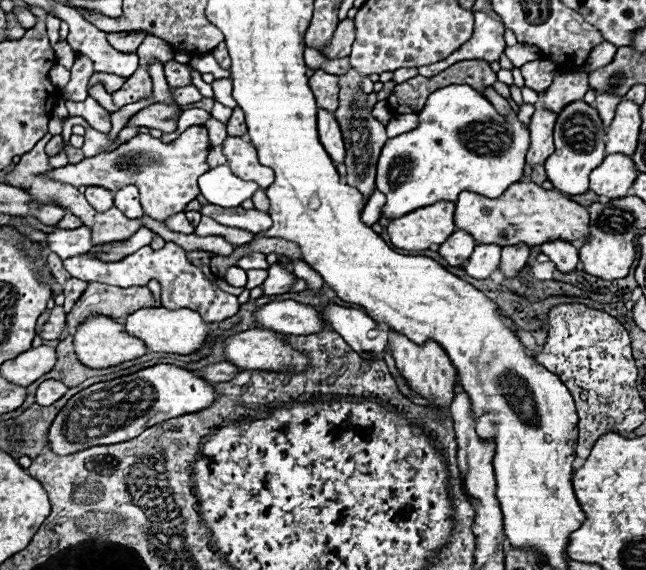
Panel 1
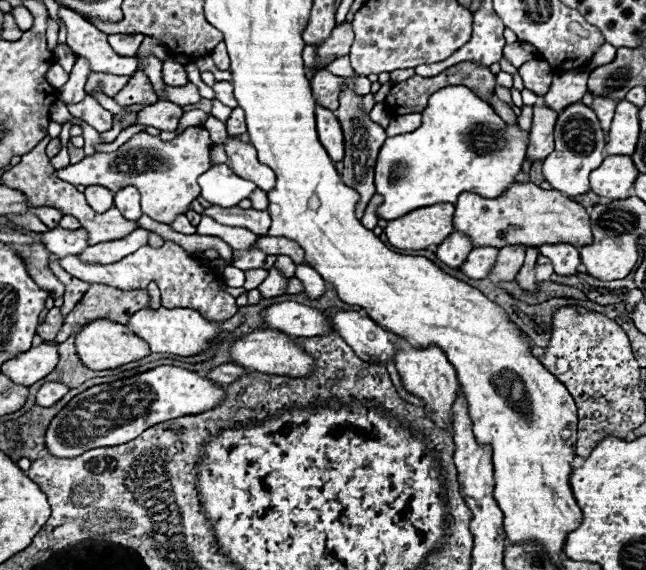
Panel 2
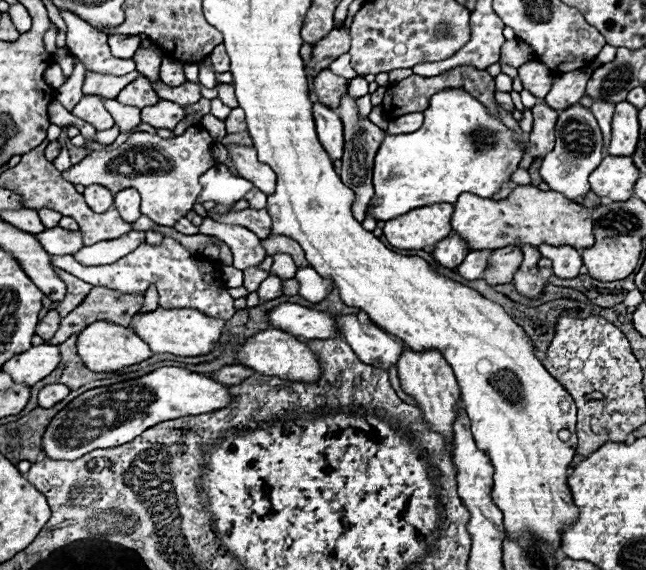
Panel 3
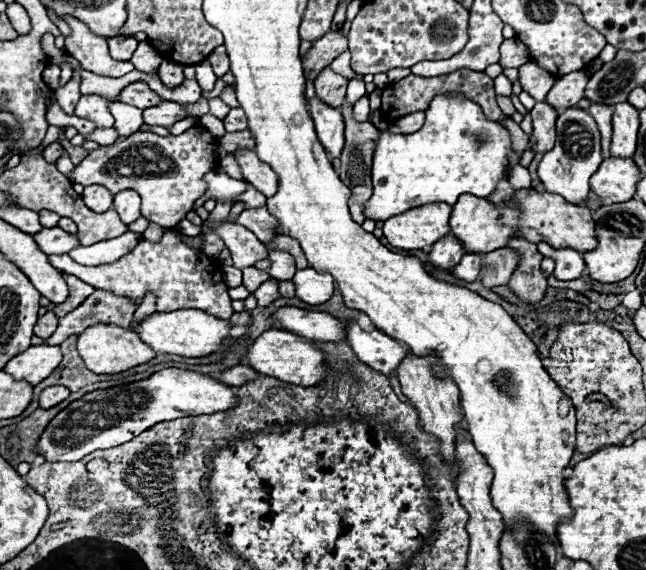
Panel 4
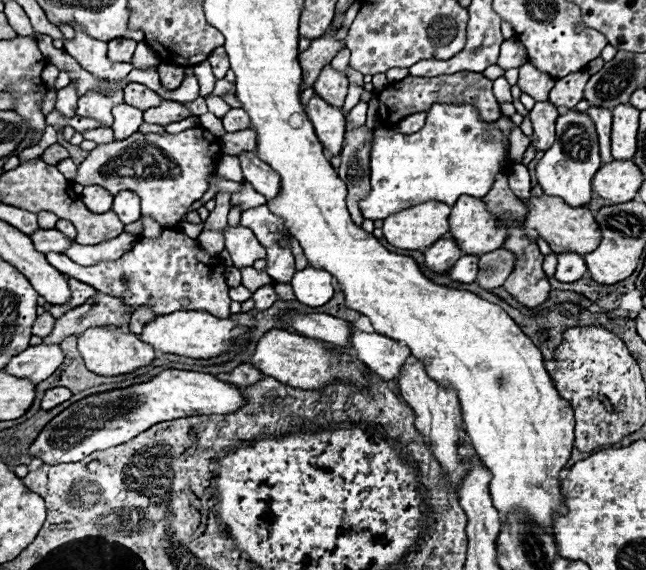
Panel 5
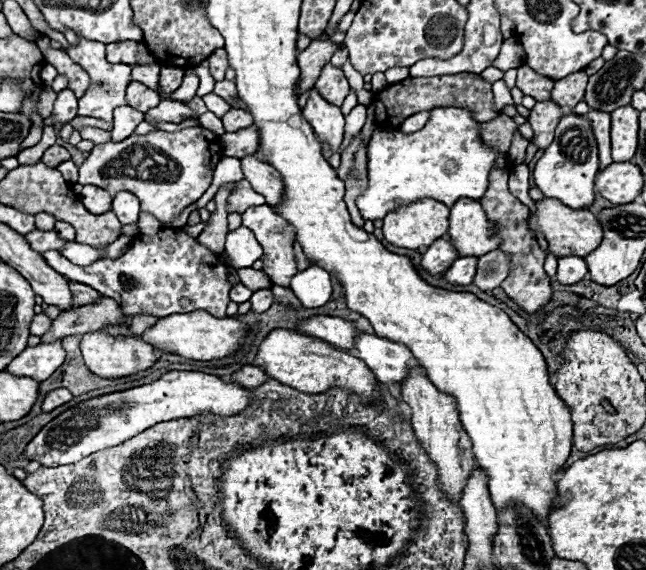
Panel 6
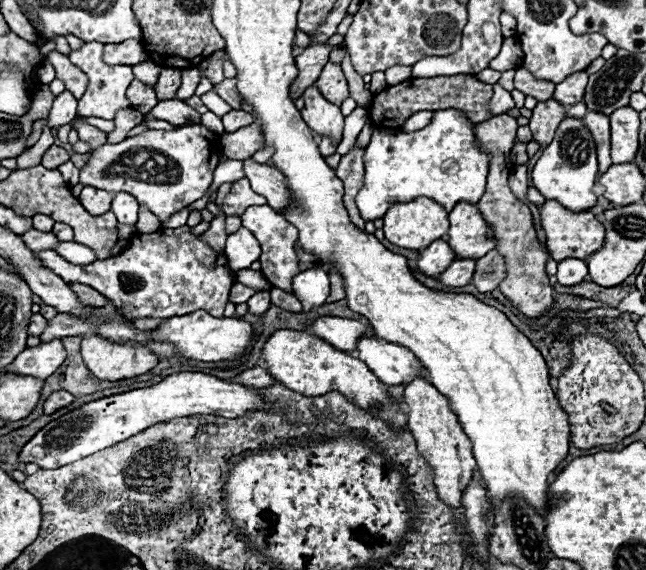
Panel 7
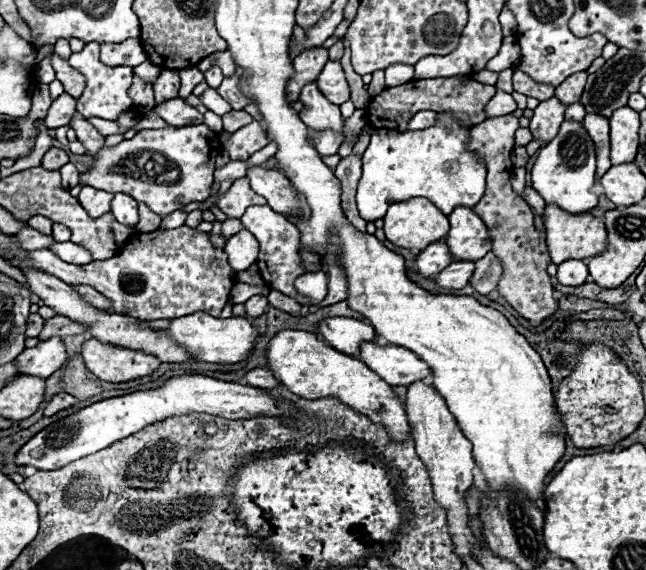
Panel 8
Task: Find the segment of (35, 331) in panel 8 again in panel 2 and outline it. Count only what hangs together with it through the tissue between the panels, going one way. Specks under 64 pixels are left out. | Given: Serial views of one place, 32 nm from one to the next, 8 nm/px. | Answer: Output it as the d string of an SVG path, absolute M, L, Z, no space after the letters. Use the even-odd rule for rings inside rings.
M52 308L46 316L46 320L38 326L38 336L42 336L46 342L54 340L54 334L60 330L62 326L62 314L58 308Z

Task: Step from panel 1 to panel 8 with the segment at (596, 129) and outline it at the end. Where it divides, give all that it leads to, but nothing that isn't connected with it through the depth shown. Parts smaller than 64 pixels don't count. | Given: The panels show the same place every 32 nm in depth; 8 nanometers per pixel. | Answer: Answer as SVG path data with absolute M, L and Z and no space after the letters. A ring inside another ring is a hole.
M564 120L556 138L550 140L538 154L530 180L532 188L546 200L546 204L556 204L570 214L586 214L598 206L598 196L594 192L594 172L596 172L596 154L594 142L580 122Z

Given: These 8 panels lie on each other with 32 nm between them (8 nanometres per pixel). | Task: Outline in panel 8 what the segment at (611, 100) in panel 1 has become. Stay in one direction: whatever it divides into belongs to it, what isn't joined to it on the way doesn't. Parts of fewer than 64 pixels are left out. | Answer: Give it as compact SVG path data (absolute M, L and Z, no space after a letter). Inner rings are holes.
M586 114L584 118L584 128L588 130L590 138L594 140L596 146L596 180L600 180L610 164L610 128L608 128L608 120L600 118L596 114Z

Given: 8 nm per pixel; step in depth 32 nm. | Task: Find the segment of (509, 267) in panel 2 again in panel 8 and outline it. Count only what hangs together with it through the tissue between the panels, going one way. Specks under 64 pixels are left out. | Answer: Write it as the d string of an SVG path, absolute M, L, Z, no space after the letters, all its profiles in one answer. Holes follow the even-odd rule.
M488 252L482 260L476 262L476 270L474 270L472 278L470 278L470 286L478 294L486 296L488 292L496 290L496 284L500 280L500 276L502 276L502 266L496 260L496 256L492 252Z

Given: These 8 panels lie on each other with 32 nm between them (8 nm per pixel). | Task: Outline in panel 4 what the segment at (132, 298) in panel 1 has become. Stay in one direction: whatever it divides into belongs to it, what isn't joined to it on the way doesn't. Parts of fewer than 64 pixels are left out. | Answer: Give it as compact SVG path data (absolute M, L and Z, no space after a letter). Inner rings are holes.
M94 290L94 294L86 298L86 302L82 302L76 310L68 312L64 318L58 320L56 332L44 342L60 344L64 342L64 338L72 334L82 334L86 328L94 324L116 324L128 328L136 308L138 304L132 304L124 296L108 294L104 290Z

